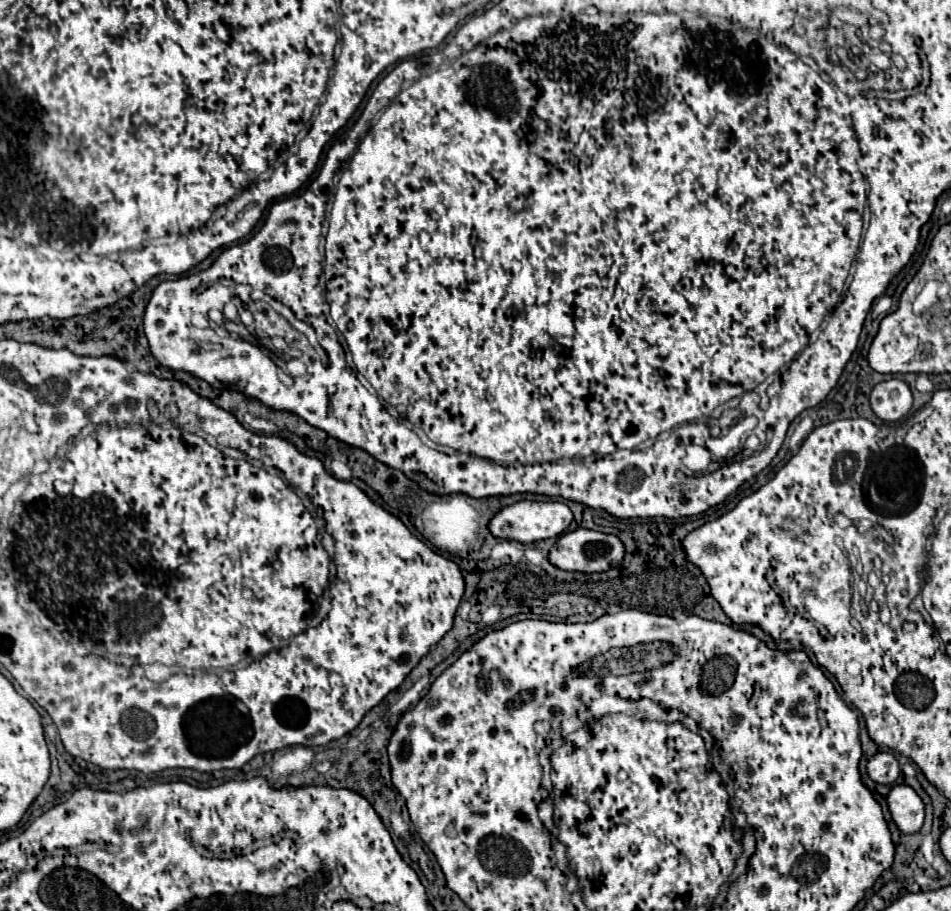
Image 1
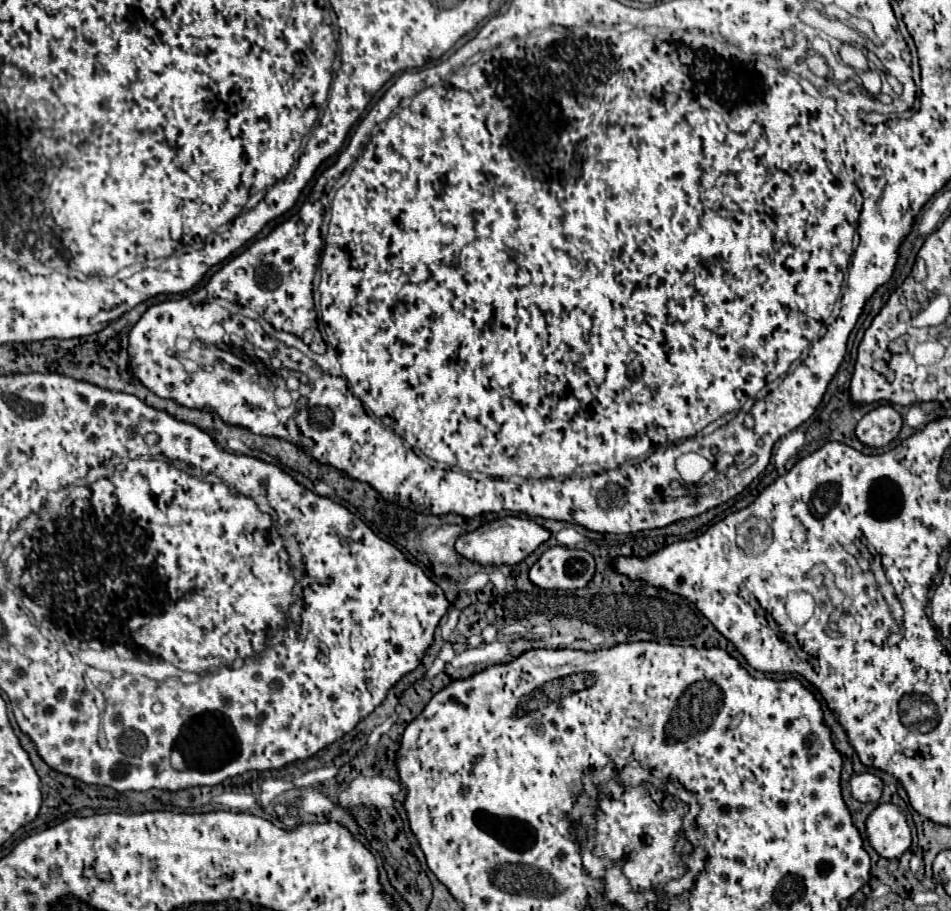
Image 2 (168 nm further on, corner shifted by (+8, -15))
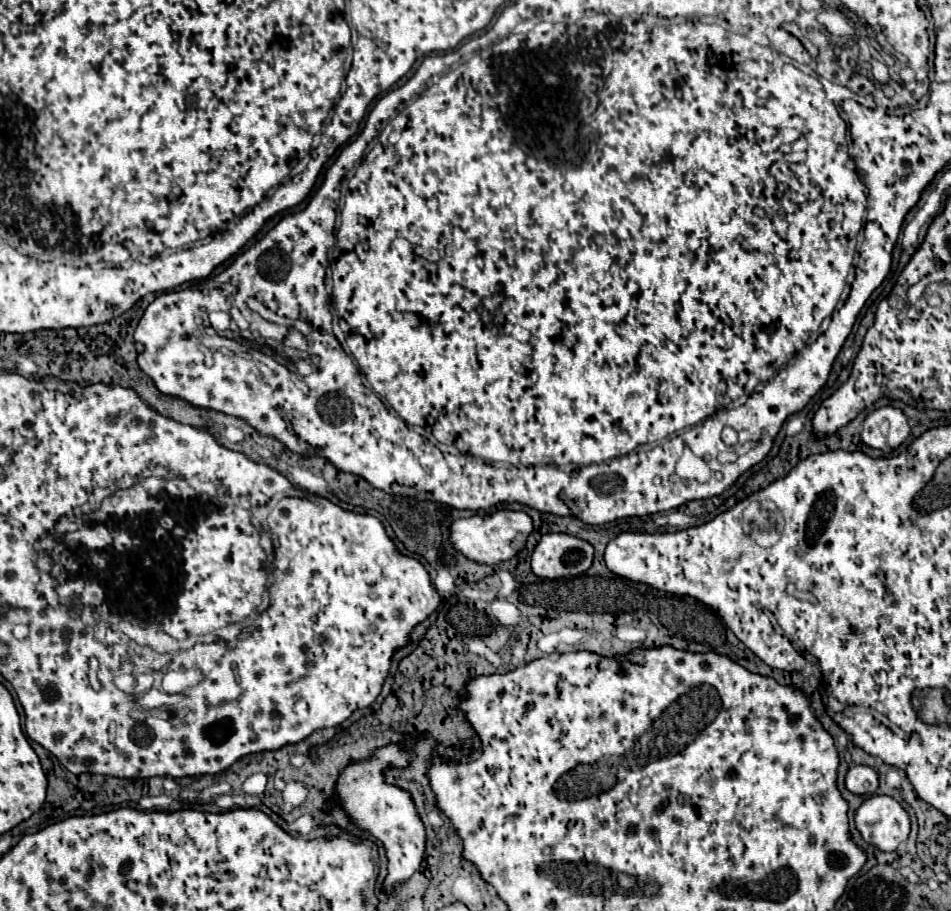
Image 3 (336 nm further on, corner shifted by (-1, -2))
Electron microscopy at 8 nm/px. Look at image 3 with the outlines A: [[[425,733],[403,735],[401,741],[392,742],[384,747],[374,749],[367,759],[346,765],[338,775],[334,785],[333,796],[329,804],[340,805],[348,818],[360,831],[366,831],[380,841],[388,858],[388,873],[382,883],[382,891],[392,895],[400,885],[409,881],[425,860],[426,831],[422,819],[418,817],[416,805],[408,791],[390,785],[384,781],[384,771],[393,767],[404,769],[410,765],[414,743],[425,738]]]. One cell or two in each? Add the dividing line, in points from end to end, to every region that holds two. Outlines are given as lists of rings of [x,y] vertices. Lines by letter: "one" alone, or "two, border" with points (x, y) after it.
A: one

